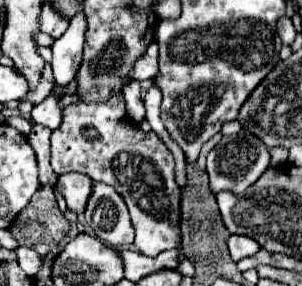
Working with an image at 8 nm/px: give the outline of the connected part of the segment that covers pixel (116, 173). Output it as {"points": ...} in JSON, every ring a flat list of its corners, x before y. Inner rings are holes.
{"points":[[114,96,108,102,76,102,64,108,62,124,52,132,52,168,56,174,66,172,82,172,98,182,110,184,126,202,130,210,130,220,136,228,136,248,146,256,156,256,164,250,172,250,176,246,176,240,180,240,180,190,174,182,174,158,170,150,160,142,160,138,154,132,142,132,136,128,138,124,132,122,126,114,124,98]]}

